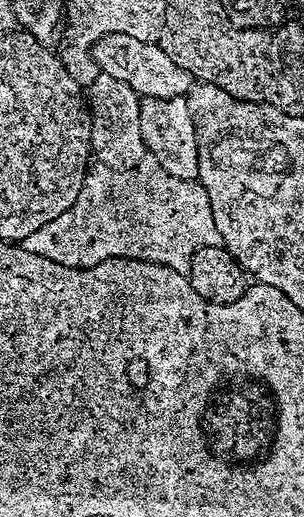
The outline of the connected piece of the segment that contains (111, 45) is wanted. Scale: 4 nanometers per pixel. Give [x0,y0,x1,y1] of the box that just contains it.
[94,34,196,99]

